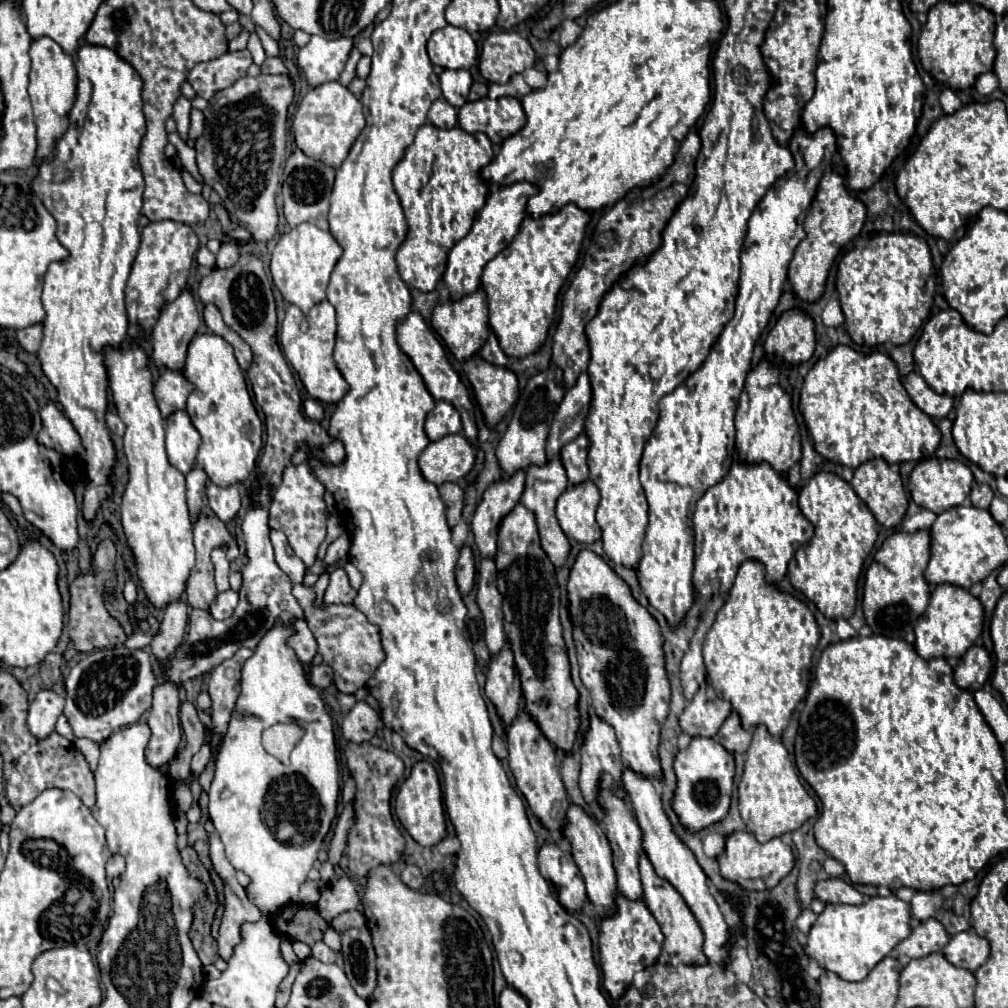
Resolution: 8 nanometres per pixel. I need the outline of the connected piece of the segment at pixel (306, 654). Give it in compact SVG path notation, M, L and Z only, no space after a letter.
M294 619L294 635L288 639L288 645L296 651L296 655L302 663L312 665L318 645L316 645L316 639L304 619Z

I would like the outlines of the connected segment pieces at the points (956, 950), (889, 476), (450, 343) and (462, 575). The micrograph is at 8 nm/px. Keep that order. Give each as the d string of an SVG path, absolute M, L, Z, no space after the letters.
M962 931L950 937L950 943L944 947L942 953L952 965L976 971L980 965L986 963L990 955L990 943L974 931Z
M872 459L854 469L850 481L856 495L870 507L876 521L884 527L900 525L908 499L902 485L902 477L884 459Z
M476 289L472 295L464 295L458 301L448 299L446 303L436 305L434 315L432 315L432 327L436 333L444 339L446 347L452 351L452 355L458 361L466 361L472 355L480 351L480 347L486 343L490 327L488 327L488 301L486 293L482 289Z
M462 547L460 549L460 559L456 563L456 581L458 581L458 587L460 587L460 593L466 595L472 591L474 587L474 557L472 557L472 551L470 547Z

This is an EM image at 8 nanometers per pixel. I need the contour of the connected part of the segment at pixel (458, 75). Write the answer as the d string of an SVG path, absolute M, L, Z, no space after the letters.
M458 69L458 71L444 71L440 75L440 87L442 87L442 95L448 103L452 103L454 107L462 107L468 99L468 91L472 85L472 75L466 69Z

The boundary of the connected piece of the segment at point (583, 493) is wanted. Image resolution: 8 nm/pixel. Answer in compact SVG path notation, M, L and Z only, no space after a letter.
M592 481L572 485L566 489L566 493L562 493L556 503L556 519L566 537L584 545L590 545L602 537L594 519L598 503L600 493Z

